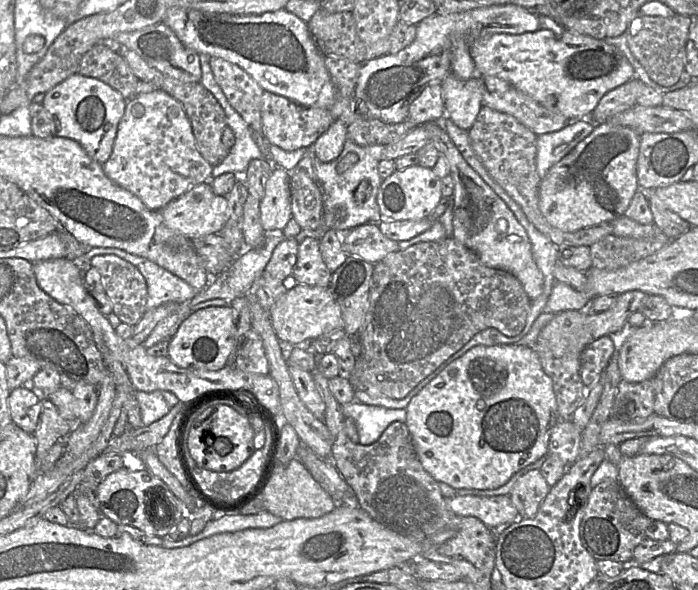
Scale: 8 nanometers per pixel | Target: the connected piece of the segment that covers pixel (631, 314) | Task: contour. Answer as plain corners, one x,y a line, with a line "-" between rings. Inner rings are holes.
638,290
620,294
611,308
600,313
574,310
560,312
541,330
531,348
537,353
544,372
552,380
560,420
570,418
585,399
587,388
580,376
580,356
583,350
594,340
622,330
626,323
630,327
643,325
646,317
638,310
647,295

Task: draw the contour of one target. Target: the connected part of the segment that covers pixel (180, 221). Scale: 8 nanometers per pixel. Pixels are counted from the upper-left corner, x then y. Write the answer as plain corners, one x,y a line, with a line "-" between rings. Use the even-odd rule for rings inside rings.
201,183
174,199
160,210
165,225
188,238
196,239
221,231
227,221
227,200
213,192
209,183

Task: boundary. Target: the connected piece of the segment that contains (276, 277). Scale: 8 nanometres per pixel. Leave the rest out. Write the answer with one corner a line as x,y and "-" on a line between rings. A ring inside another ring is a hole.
285,238
276,246
263,273
269,286
278,286
292,275
298,249
299,243
296,238

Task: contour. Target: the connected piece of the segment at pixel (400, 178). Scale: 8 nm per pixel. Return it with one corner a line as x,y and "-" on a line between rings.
419,165
396,170
383,179
377,193
382,222
421,220
431,215
442,198
441,179
430,168

